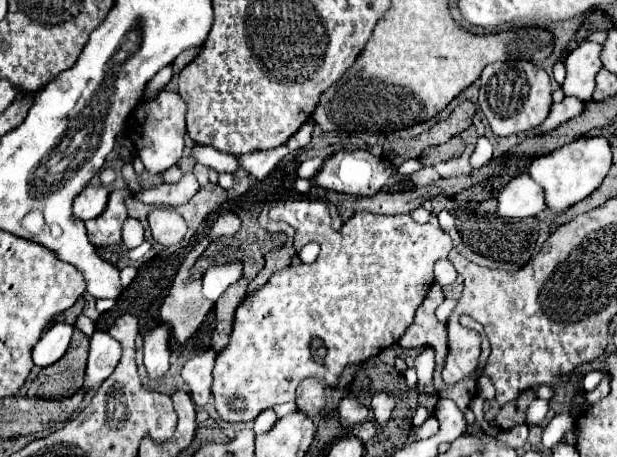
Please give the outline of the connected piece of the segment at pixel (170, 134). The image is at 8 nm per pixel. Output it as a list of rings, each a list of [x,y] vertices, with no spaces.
[[[161,88],[155,98],[143,100],[133,112],[133,118],[129,120],[127,126],[127,136],[133,140],[137,154],[141,162],[145,164],[145,170],[151,174],[161,174],[169,170],[171,166],[179,166],[179,162],[185,156],[185,114],[187,114],[187,104],[177,92],[169,92],[167,88]]]

